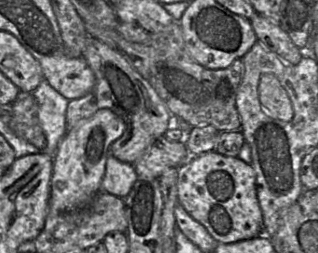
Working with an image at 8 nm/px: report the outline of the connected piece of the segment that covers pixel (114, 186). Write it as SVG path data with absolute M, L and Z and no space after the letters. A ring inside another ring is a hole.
M110 154L106 162L101 190L124 199L138 179L134 164L122 162Z

